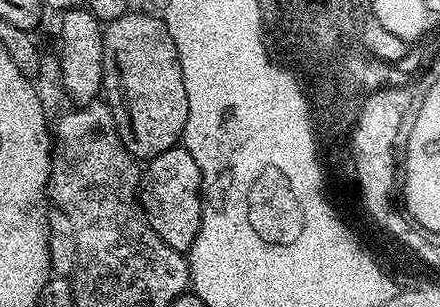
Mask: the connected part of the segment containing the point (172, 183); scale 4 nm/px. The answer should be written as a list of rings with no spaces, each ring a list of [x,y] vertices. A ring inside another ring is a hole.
[[[178,144],[167,152],[148,159],[146,166],[149,167],[141,170],[141,180],[137,188],[145,218],[168,246],[187,252],[191,244],[195,244],[195,236],[201,227],[203,195],[199,164],[195,164],[191,152],[187,152],[184,145]]]

